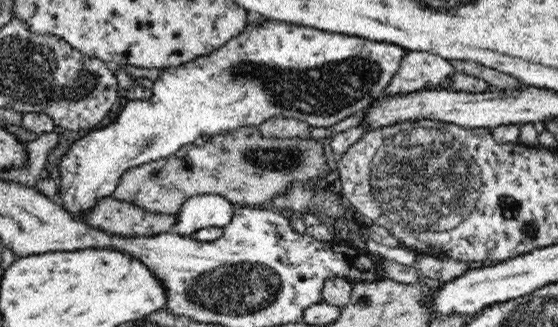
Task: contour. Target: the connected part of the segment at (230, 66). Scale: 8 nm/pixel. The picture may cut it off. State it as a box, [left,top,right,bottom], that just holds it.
[58,20,407,219]

